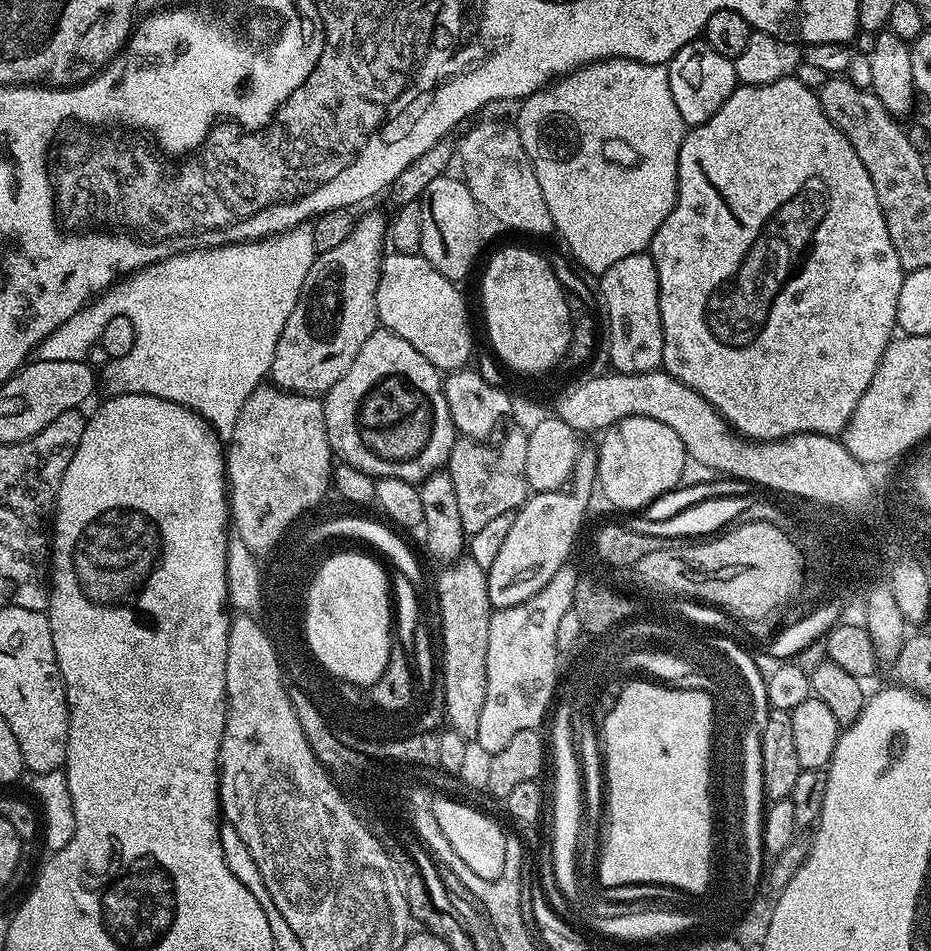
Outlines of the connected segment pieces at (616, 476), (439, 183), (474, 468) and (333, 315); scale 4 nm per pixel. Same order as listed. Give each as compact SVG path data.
M626 416L610 425L599 438L598 488L614 507L635 513L679 485L686 455L682 440L669 426L654 418Z
M445 174L434 178L430 186L420 195L422 210L422 246L419 255L425 256L441 272L447 280L461 282L468 276L476 255L480 252L480 207L474 202L474 194L470 194L463 179Z
M516 428L506 433L497 444L492 443L458 438L446 465L450 482L454 482L454 495L458 497L462 530L468 538L478 534L478 530L483 530L493 518L507 512L515 513L530 495L526 478L528 432Z
M368 212L357 219L354 230L334 250L319 253L310 266L310 274L306 274L306 282L302 282L302 290L290 318L286 318L286 326L282 326L282 334L274 350L274 362L270 373L271 383L284 392L300 392L303 396L319 397L326 394L350 370L350 362L358 358L358 350L362 350L362 342L366 342L370 334L378 329L376 318L376 291L380 267L386 255L386 237L390 220L380 212Z

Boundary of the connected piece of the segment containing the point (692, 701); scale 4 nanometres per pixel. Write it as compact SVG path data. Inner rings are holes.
M636 678L625 683L615 702L616 711L608 720L608 759L611 768L612 813L606 816L606 831L602 836L602 847L598 852L598 863L594 872L604 883L605 889L623 884L664 884L668 888L678 888L685 894L704 894L710 882L708 871L708 803L705 799L705 773L708 759L708 717L711 706L698 689L677 688L653 682L648 678Z

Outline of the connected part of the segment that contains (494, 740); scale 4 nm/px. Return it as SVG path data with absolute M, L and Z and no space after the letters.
M565 566L534 594L534 598L526 598L518 606L498 608L490 618L490 642L486 642L486 702L482 702L482 718L478 718L478 730L474 740L480 743L480 748L487 754L501 752L507 748L519 732L531 733L530 725L540 719L545 700L552 687L552 661L558 642L558 622L562 622L562 614L572 611L574 594L578 577L572 566Z

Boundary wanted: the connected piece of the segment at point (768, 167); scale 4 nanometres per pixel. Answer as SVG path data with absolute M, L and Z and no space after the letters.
M795 75L783 76L778 78L778 82L770 82L766 86L750 86L749 84L740 84L722 102L722 106L710 119L701 124L689 127L684 134L684 141L678 154L678 182L676 183L676 201L662 226L654 234L650 245L650 255L654 266L658 270L658 286L660 287L660 313L662 314L662 358L664 359L662 368L668 372L678 382L684 383L690 390L696 391L714 408L721 418L731 425L731 429L740 436L751 441L780 441L787 436L806 434L828 435L839 437L844 428L852 419L854 410L866 394L866 386L870 386L870 378L880 365L882 354L886 350L888 343L894 339L894 333L897 331L896 311L898 310L899 291L902 290L902 284L906 275L903 266L898 262L898 254L894 254L894 242L890 242L890 230L886 230L886 218L882 218L882 206L878 206L878 194L874 194L874 182L870 182L870 174L866 174L866 166L862 166L862 158L854 154L854 146L846 142L846 138L826 118L826 114L820 105L819 95L813 89L807 88L802 81L797 80Z

